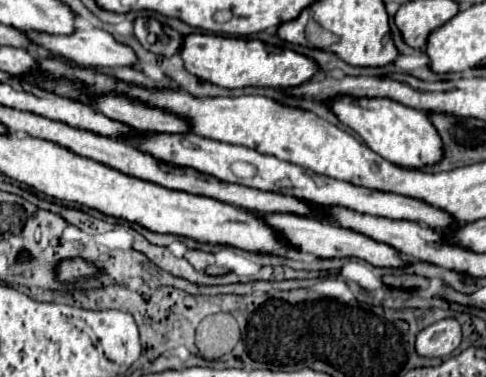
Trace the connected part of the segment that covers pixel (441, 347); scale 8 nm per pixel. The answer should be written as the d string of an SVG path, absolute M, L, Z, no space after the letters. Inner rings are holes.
M455 318L439 320L417 334L415 350L419 356L439 358L449 356L461 342L461 326Z

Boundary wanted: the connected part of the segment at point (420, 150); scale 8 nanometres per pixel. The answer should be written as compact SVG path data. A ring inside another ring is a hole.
M337 98L337 102L331 102L329 108L337 114L337 118L353 128L365 144L383 156L385 160L405 166L405 168L423 168L439 164L445 158L445 146L431 124L431 118L421 112L413 110L409 106L401 106L399 102L393 102L391 98Z

